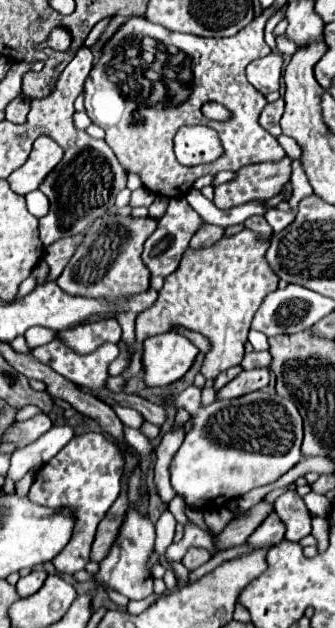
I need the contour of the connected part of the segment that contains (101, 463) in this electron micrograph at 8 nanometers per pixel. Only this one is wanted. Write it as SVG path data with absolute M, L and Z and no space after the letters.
M87 432L87 434L75 436L55 458L51 458L47 464L43 464L35 472L35 482L29 490L29 500L33 504L45 506L45 508L71 508L71 512L75 512L75 532L71 536L71 542L63 548L63 552L59 552L59 556L55 556L55 560L51 560L53 566L57 568L57 572L75 574L77 570L83 570L85 564L89 562L89 550L91 550L91 544L95 538L97 524L121 492L123 470L125 470L125 452L119 448L119 444L115 440L109 440L101 432Z

